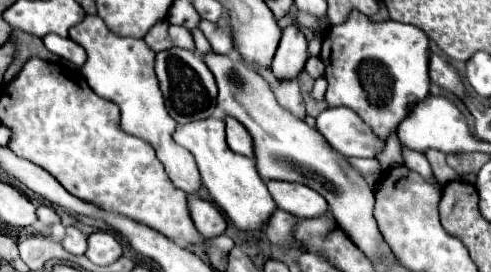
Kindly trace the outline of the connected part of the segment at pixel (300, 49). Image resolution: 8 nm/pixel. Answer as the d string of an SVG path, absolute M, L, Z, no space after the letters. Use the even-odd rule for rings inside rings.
M295 25L285 27L281 43L273 57L273 65L271 65L275 77L297 79L299 73L303 71L307 59L309 59L307 41L305 41L305 35L301 33L301 29Z

